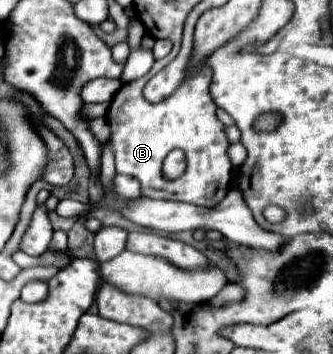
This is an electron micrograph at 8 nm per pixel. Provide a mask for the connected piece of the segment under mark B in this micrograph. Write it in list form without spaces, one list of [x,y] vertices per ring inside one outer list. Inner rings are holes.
[[[199,67],[199,71],[185,81],[169,99],[161,103],[147,103],[143,97],[143,87],[151,75],[145,75],[133,83],[123,85],[123,89],[111,101],[107,111],[107,123],[111,127],[109,143],[115,153],[115,167],[121,175],[131,175],[139,179],[141,193],[153,199],[187,201],[203,207],[215,207],[225,199],[231,161],[227,157],[229,141],[225,137],[225,127],[217,119],[217,105],[209,95],[211,69]],[[183,149],[187,169],[177,179],[163,177],[163,159],[169,151]]]

